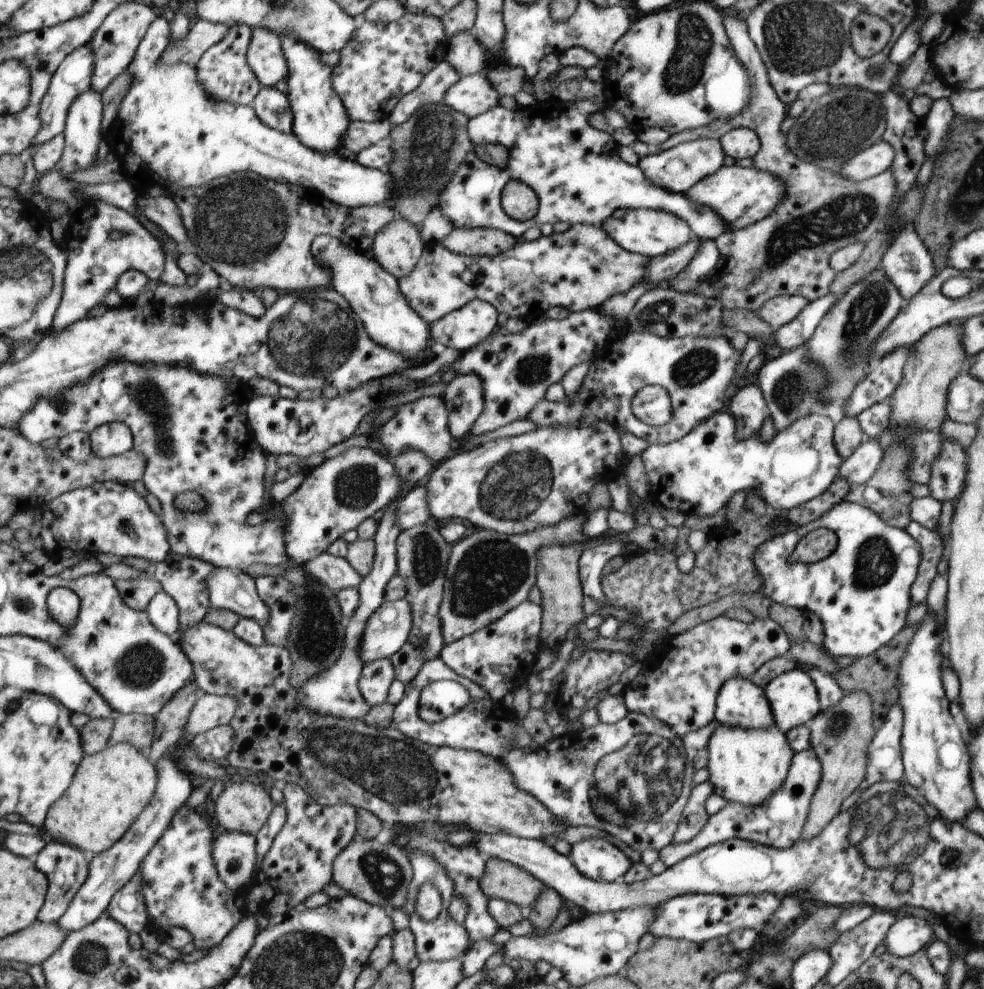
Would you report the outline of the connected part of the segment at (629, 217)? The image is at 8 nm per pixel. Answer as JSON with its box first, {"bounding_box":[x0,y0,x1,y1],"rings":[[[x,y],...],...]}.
{"bounding_box":[599,208,693,258],"rings":[[[637,208],[628,210],[621,218],[607,218],[599,224],[599,228],[618,242],[624,249],[641,256],[653,258],[657,255],[666,255],[667,252],[677,250],[690,242],[693,230],[681,217],[673,216],[671,212],[655,210],[653,208]]]}

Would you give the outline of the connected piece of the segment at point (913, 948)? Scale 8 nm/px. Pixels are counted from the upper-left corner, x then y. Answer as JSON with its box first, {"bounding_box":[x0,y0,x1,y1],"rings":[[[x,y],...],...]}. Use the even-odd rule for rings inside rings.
{"bounding_box":[883,914,932,957],"rings":[[[898,914],[883,940],[885,952],[896,957],[913,955],[931,942],[932,928],[923,918]]]}

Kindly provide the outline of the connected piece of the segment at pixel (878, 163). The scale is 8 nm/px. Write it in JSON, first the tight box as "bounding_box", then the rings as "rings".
{"bounding_box":[838,140,892,182],"rings":[[[879,140],[873,146],[857,152],[855,156],[846,160],[838,171],[845,180],[861,182],[889,169],[892,158],[891,146],[883,140]]]}

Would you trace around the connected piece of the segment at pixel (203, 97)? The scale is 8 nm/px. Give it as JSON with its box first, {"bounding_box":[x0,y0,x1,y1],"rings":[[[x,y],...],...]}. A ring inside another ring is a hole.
{"bounding_box":[108,17,395,208],"rings":[[[159,17],[149,27],[135,60],[131,62],[129,72],[133,74],[133,86],[121,101],[116,122],[108,133],[110,147],[121,161],[122,174],[134,186],[138,196],[173,197],[179,188],[203,186],[212,180],[235,173],[257,172],[261,176],[267,176],[267,180],[315,189],[329,200],[349,208],[387,207],[387,204],[391,204],[394,199],[395,180],[390,173],[365,168],[358,161],[349,160],[347,155],[317,152],[303,144],[295,134],[283,134],[269,128],[257,116],[253,105],[215,100],[215,97],[207,92],[206,85],[199,80],[196,65],[161,62],[161,56],[170,44],[171,23]]]}

